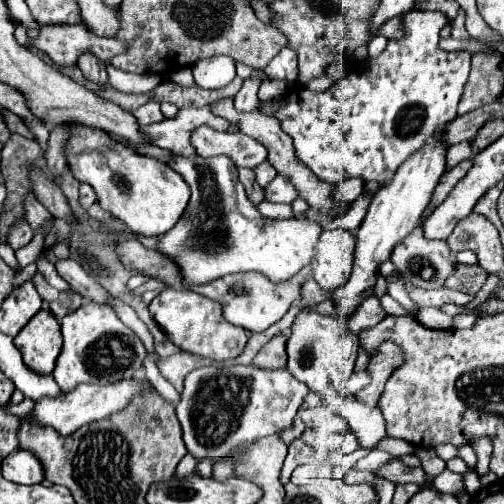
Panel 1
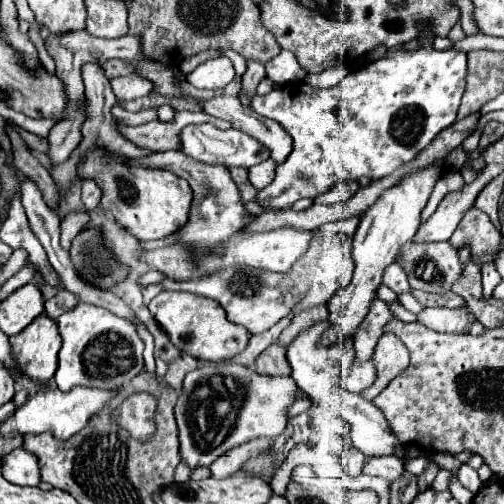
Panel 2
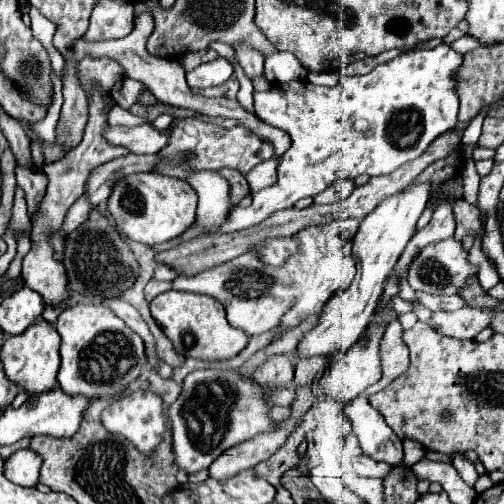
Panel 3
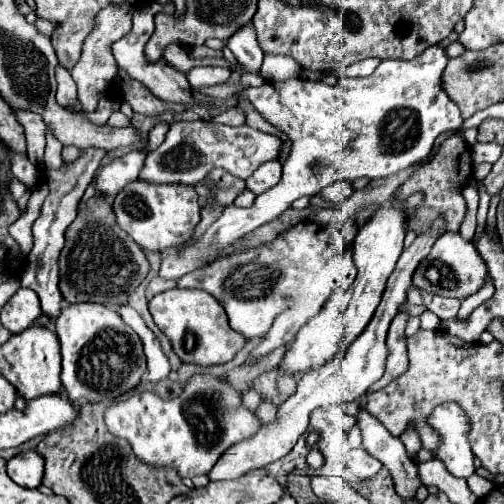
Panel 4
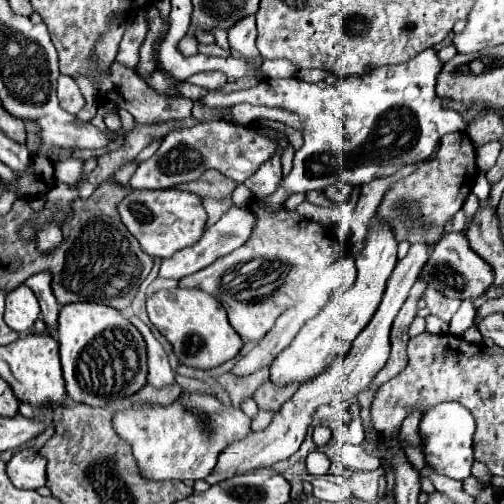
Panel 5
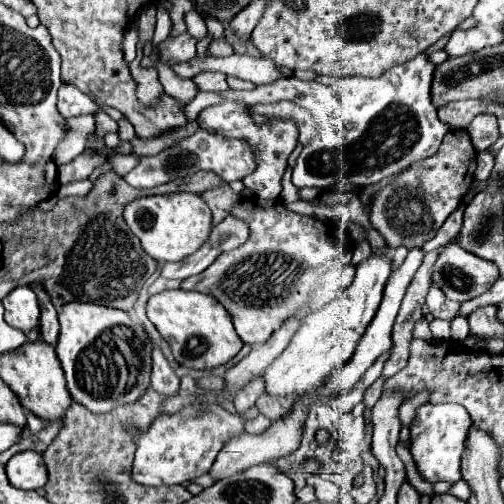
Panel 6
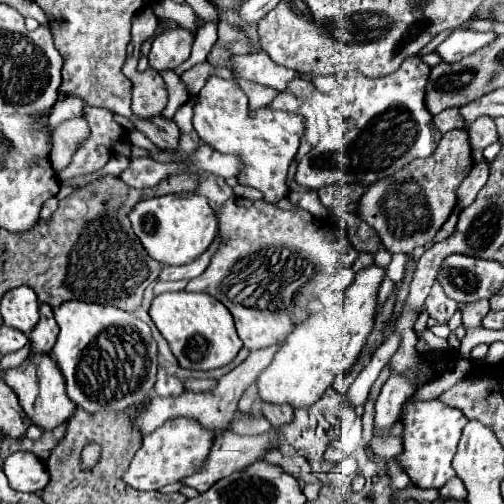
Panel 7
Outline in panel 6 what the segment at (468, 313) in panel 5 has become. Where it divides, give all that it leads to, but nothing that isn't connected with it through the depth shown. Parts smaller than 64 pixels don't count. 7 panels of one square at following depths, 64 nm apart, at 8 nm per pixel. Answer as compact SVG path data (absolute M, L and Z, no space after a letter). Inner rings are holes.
M457 316L450 323L451 338L462 342L470 334L467 316Z

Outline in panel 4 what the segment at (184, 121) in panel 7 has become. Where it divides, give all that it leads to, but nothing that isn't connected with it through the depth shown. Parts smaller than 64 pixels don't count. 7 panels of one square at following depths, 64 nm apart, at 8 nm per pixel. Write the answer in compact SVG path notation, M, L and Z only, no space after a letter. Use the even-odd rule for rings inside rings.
M433 45L412 60L382 60L374 74L366 78L338 78L336 86L292 78L244 90L242 94L250 98L264 120L292 140L290 154L282 164L282 180L268 192L258 194L250 208L226 206L222 216L196 244L166 256L158 274L166 280L178 280L200 268L218 250L280 216L294 200L316 196L322 188L338 180L354 182L362 176L370 180L384 178L426 158L440 134L462 126L456 102L442 88L442 74L448 60L450 56L445 48Z

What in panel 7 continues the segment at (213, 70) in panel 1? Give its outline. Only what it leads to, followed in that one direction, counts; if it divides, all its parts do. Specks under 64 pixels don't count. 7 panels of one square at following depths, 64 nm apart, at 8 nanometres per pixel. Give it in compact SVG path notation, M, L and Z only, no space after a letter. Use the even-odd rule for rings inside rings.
M210 76L200 90L200 104L194 108L192 124L198 136L212 148L240 156L243 163L238 174L240 184L260 190L266 202L278 202L286 198L288 166L300 146L300 136L304 134L304 120L300 116L290 112L274 112L268 108L250 112L246 94L234 82Z

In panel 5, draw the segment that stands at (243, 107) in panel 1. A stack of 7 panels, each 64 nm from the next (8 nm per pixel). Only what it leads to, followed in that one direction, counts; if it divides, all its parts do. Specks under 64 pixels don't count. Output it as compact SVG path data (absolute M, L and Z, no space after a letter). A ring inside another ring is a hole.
M248 16L248 18L240 20L238 24L234 24L228 30L228 42L230 42L230 48L238 50L244 56L244 60L248 60L250 64L260 64L262 62L260 52L256 52L254 16Z

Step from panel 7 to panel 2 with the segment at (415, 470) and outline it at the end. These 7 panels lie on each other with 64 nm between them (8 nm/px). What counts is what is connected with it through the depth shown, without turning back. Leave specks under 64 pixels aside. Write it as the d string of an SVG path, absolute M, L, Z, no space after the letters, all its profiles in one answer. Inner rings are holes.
M462 464L462 468L460 468L460 482L462 482L464 488L468 488L468 490L474 492L474 494L476 494L476 492L480 490L480 486L482 486L476 470L472 470L468 464Z

